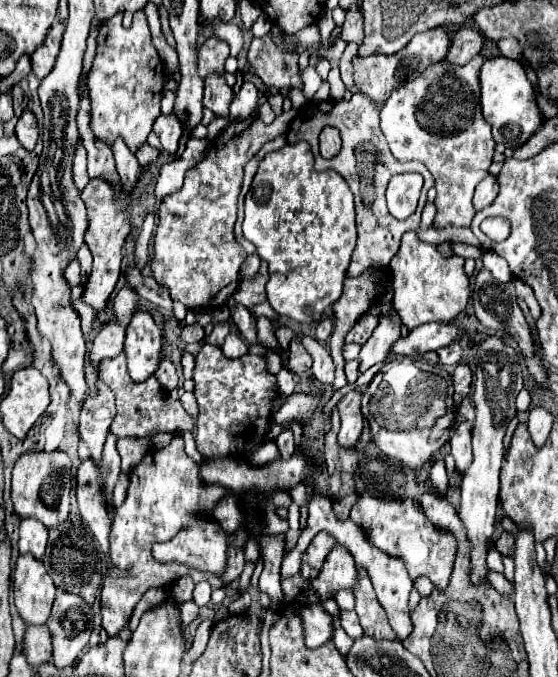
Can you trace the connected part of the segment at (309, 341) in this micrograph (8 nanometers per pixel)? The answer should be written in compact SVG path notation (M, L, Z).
M299 335L299 341L303 343L303 347L309 351L309 355L313 357L313 375L323 383L323 385L331 385L333 383L333 371L335 365L331 361L329 351L311 335Z

